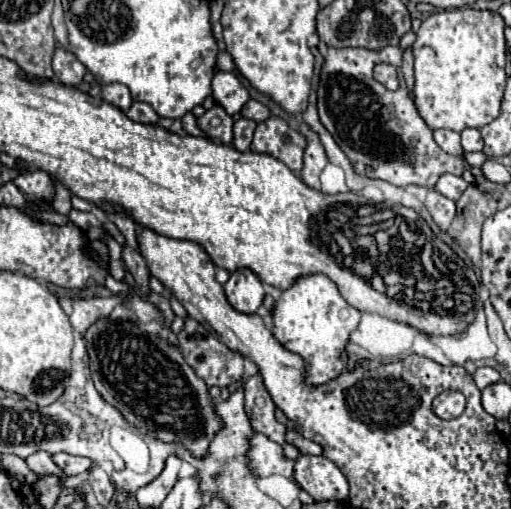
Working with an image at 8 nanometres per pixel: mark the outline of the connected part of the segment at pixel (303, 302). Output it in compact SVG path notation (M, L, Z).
M308 274L296 278L290 288L282 290L282 296L276 300L272 310L272 322L274 338L290 352L306 358L306 382L318 386L336 378L346 368L346 360L340 356L346 350L350 332L360 322L360 312L338 294L338 288L330 278L324 274Z

